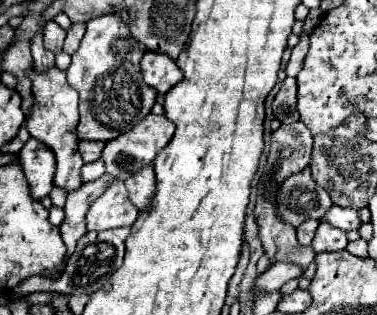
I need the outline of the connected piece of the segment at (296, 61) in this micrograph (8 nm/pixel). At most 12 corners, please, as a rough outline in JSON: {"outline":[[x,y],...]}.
{"outline":[[300,34],[285,69],[296,77],[309,50],[309,35]]}

